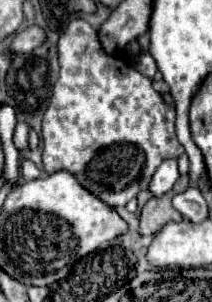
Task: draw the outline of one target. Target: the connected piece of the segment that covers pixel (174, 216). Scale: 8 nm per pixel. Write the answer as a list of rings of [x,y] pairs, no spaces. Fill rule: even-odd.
[[[183,174],[175,186],[163,194],[163,198],[151,198],[143,210],[141,210],[141,216],[139,216],[139,234],[147,234],[147,236],[153,236],[157,234],[167,222],[181,222],[183,216],[171,206],[171,198],[179,192],[179,190],[185,190],[189,186],[189,178]]]

